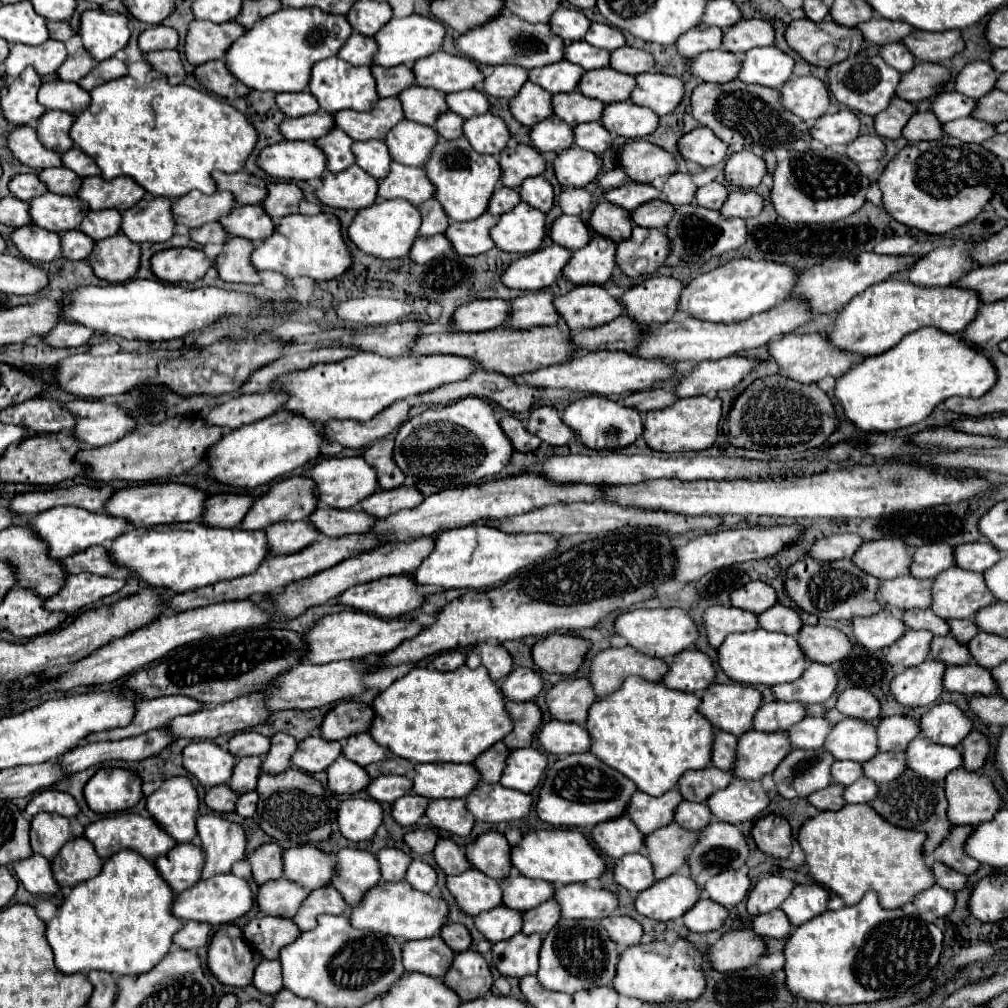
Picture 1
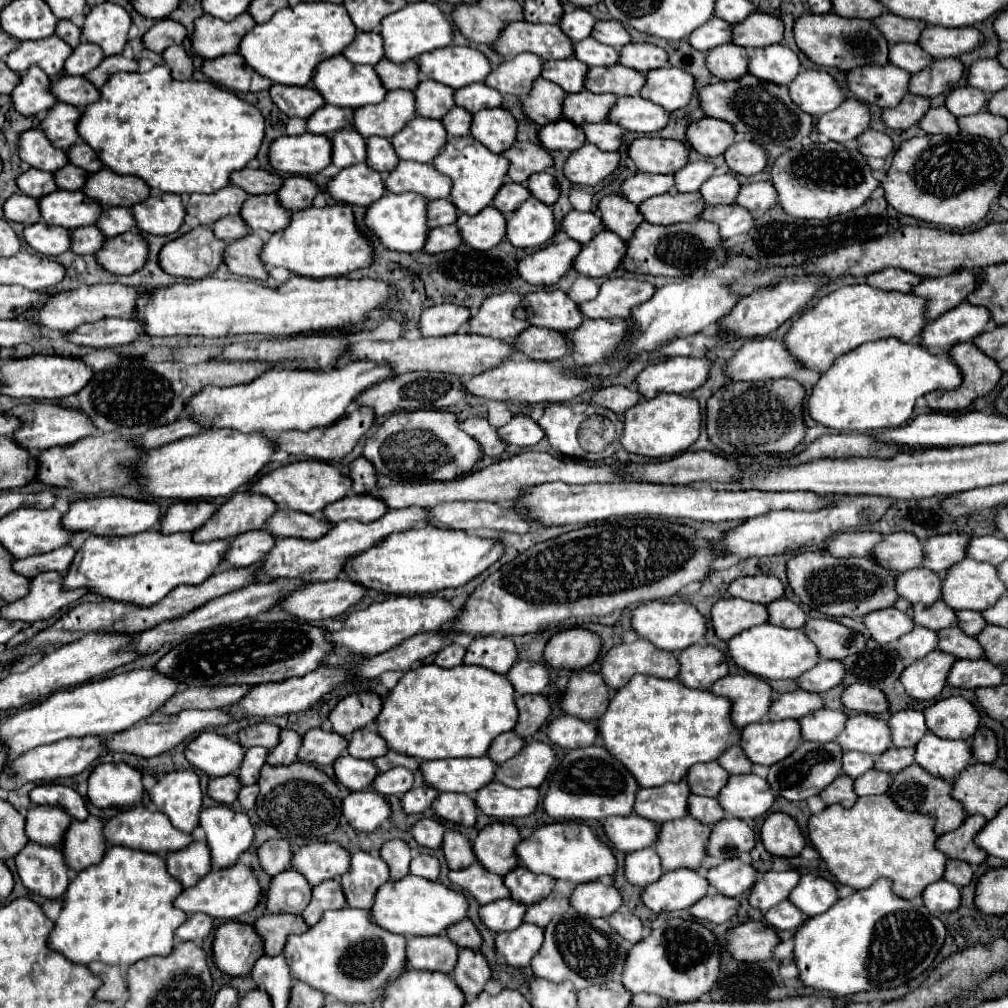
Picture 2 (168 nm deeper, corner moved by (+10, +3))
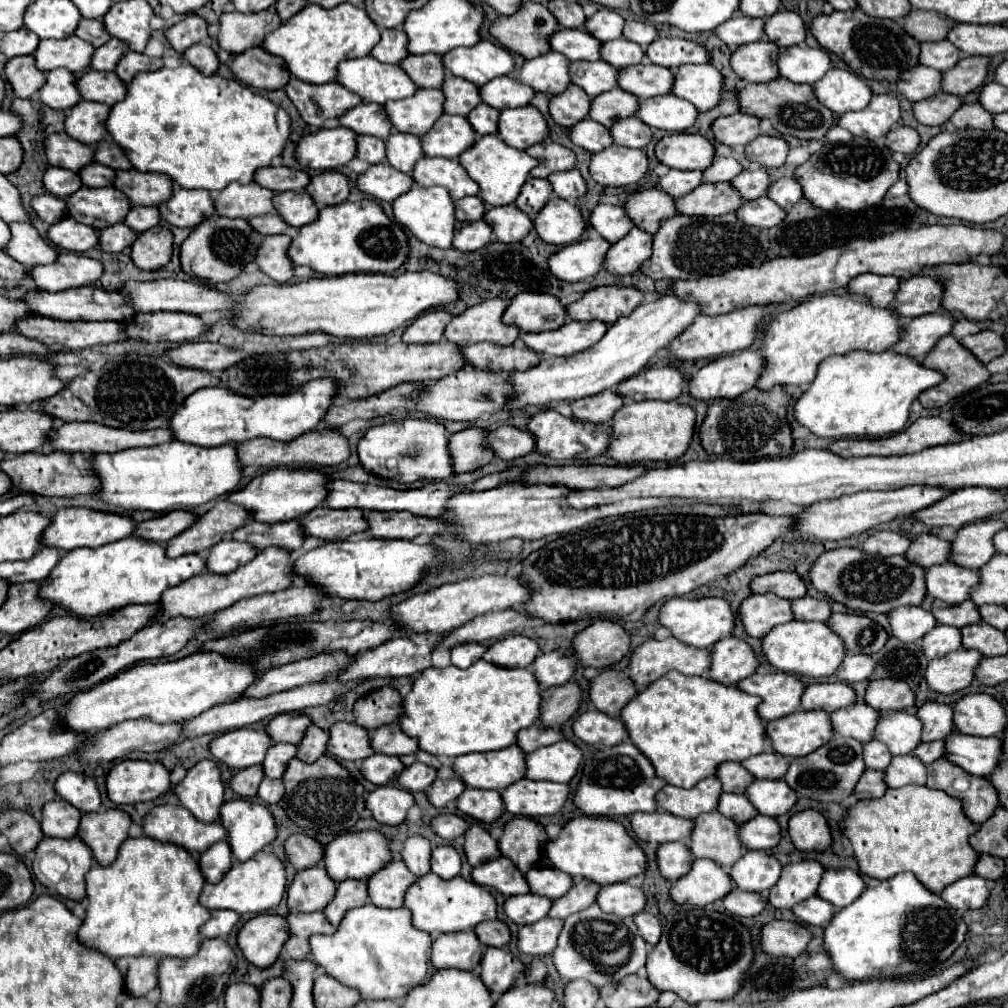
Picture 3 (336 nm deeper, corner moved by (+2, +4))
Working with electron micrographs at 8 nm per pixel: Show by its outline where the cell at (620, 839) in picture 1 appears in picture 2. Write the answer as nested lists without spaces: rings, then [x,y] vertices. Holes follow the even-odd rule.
[[[638,815],[608,817],[602,821],[602,829],[614,849],[622,853],[652,847],[658,835],[658,825]]]

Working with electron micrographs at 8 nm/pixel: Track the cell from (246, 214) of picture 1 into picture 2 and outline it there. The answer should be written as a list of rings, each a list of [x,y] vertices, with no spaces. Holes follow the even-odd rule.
[[[254,195],[244,201],[240,217],[252,231],[266,229],[276,233],[288,225],[290,213],[276,203],[276,195]]]

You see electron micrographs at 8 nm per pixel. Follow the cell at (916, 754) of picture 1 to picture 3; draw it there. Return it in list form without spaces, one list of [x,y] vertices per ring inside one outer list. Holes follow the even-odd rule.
[[[954,732],[946,738],[946,758],[974,776],[990,776],[1006,760],[1000,738],[978,738]]]

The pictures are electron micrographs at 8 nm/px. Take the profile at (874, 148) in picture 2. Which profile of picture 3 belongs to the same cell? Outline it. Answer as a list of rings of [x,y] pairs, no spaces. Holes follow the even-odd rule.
[[[896,126],[896,128],[892,128],[892,132],[888,132],[886,146],[892,152],[912,154],[920,146],[920,134],[910,126]]]

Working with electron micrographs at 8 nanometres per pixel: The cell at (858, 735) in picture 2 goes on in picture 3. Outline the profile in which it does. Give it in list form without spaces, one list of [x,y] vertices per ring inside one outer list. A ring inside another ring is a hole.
[[[898,710],[880,718],[876,738],[882,740],[892,754],[910,754],[922,736],[922,720],[916,714]]]

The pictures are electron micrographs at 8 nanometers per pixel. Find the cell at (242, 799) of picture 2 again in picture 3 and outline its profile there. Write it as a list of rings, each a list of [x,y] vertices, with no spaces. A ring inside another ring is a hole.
[[[264,778],[262,784],[260,784],[260,790],[258,790],[258,796],[260,796],[264,802],[268,802],[268,804],[280,802],[282,796],[284,796],[284,782],[282,782],[282,780]]]

